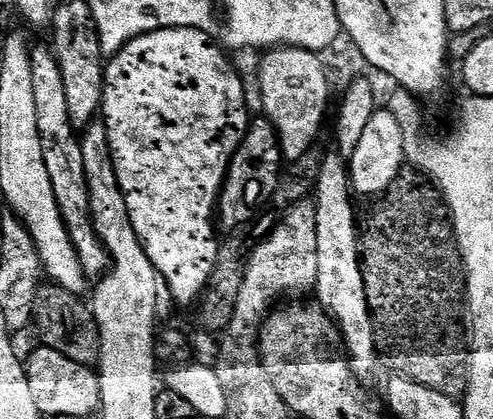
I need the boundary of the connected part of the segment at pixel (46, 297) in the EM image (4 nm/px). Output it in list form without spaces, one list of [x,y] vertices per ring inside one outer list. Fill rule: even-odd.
[[[42,284],[37,287],[37,295],[33,301],[32,325],[37,326],[37,334],[41,337],[40,345],[47,350],[54,350],[67,360],[75,360],[75,364],[83,364],[90,368],[96,367],[97,361],[101,358],[101,341],[99,340],[99,328],[96,320],[93,319],[93,311],[88,305],[81,303],[82,299],[69,290],[56,284]]]

